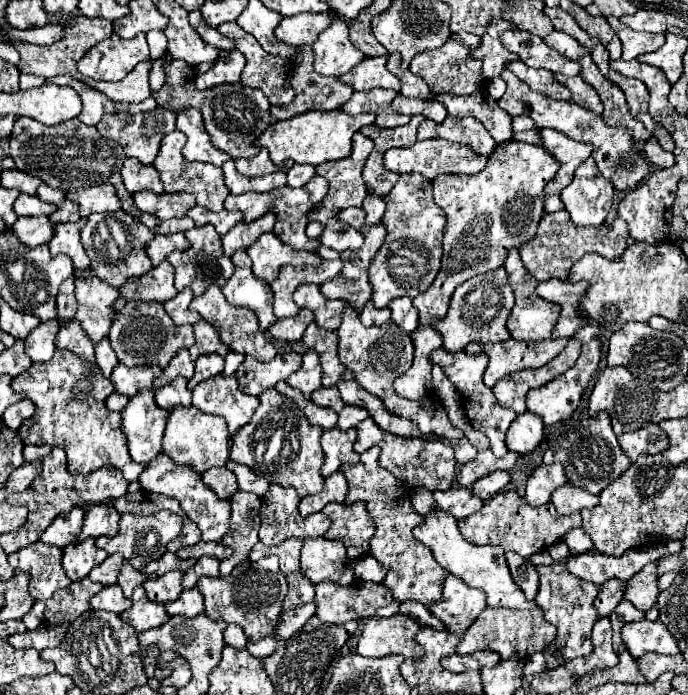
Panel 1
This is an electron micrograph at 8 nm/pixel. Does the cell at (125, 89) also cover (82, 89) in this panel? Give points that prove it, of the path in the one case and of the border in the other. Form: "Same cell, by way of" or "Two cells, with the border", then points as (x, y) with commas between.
Two cells, with the border (92, 88), (102, 92), (104, 96), (117, 103), (140, 103), (153, 96)

